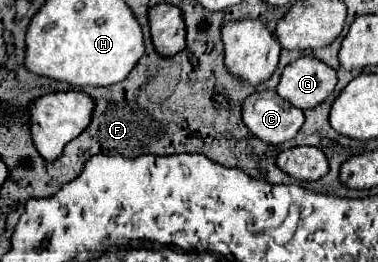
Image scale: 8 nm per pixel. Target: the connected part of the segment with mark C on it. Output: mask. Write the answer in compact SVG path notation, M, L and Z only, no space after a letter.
M263 91L243 103L243 123L257 139L281 145L299 133L303 111L283 101L275 91Z

